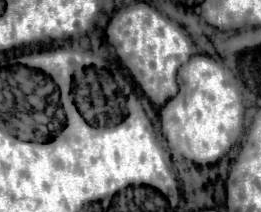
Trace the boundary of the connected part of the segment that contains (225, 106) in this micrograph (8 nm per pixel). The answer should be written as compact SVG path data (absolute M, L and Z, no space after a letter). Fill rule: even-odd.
M192 55L192 59L178 71L178 83L178 95L160 109L162 133L168 147L200 167L214 165L238 143L242 135L242 93L238 93L238 85L230 69L208 55Z

